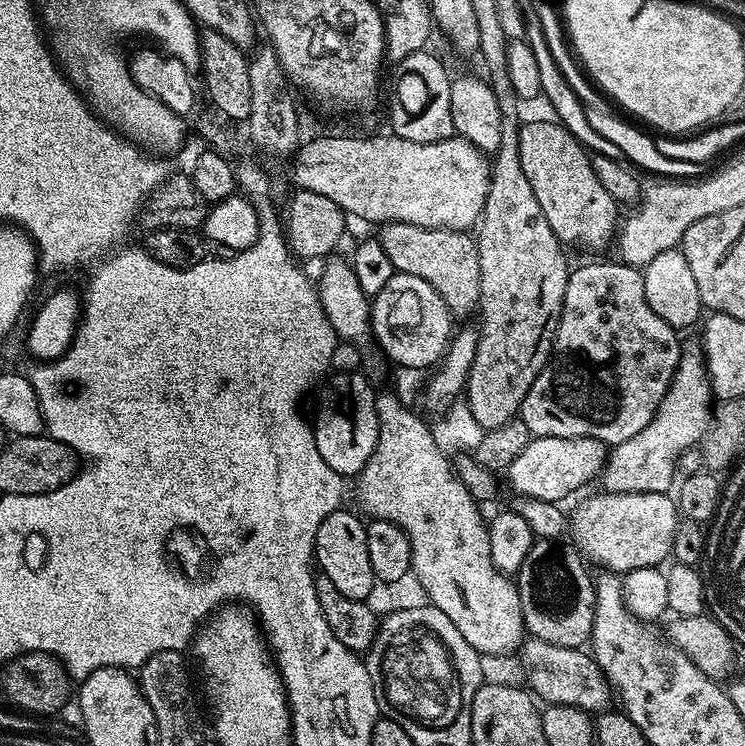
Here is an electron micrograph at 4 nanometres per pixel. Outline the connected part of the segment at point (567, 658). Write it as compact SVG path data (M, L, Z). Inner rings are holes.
M528 638L520 645L519 656L520 668L528 679L527 687L540 700L544 699L545 705L561 704L580 708L587 714L599 714L611 705L608 703L613 703L614 693L608 686L608 680L587 651Z

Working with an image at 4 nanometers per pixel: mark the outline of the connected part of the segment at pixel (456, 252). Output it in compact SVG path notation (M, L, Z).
M390 222L379 225L378 232L382 250L386 250L393 269L430 282L430 286L438 290L442 302L446 302L453 317L468 316L471 312L473 315L479 309L482 270L476 236L471 231L459 232L449 228L414 226L410 222Z

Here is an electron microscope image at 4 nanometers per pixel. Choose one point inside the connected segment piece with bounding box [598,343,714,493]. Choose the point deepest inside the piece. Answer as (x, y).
(646, 463)

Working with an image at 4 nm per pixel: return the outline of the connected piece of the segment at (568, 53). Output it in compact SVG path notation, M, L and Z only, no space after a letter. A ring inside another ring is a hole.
M550 44L550 54L554 57L555 65L562 71L562 76L569 83L571 90L578 96L582 102L586 118L589 119L590 126L593 127L602 138L609 139L614 146L622 150L625 159L637 169L644 169L654 174L661 174L661 177L672 178L672 164L678 163L678 160L668 158L660 154L655 139L642 134L638 129L626 124L624 121L616 118L612 112L609 99L591 82L591 79L585 74L581 65L577 62L571 47L560 48L560 44Z

